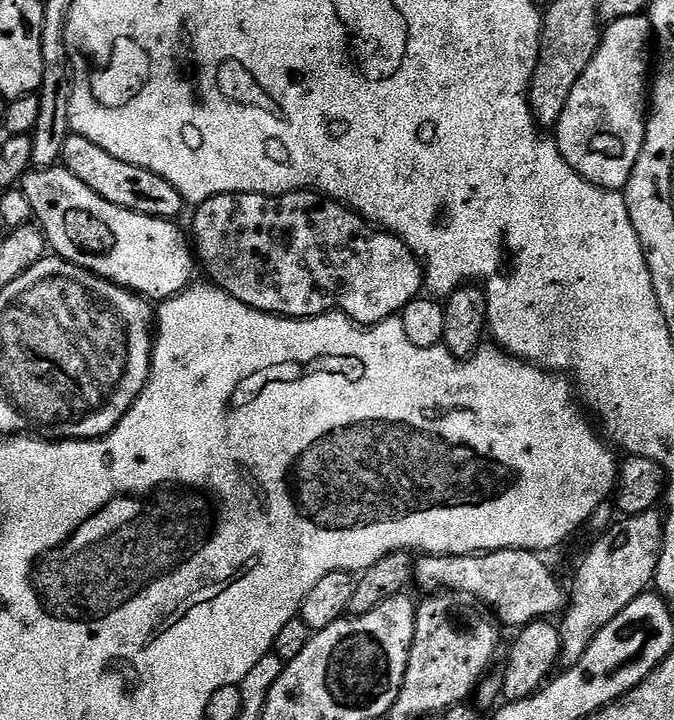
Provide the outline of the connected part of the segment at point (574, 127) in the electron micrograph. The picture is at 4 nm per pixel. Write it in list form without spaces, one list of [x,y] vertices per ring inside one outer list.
[[[647,15],[622,18],[607,25],[590,66],[586,66],[582,78],[578,78],[570,94],[570,102],[566,102],[566,110],[560,115],[560,123],[554,129],[556,145],[568,165],[582,179],[597,184],[599,188],[623,190],[638,162],[638,154],[644,145],[646,113],[650,108],[650,64],[648,68],[648,56],[644,51],[653,36],[652,22]]]

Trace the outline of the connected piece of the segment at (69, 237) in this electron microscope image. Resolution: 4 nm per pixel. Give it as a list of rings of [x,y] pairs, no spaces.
[[[63,166],[29,170],[24,175],[22,190],[26,198],[30,198],[35,223],[44,233],[47,247],[55,255],[69,260],[71,264],[77,264],[80,268],[85,268],[87,272],[93,272],[95,276],[112,280],[123,288],[129,288],[131,292],[152,302],[170,300],[189,287],[193,279],[191,276],[194,256],[190,251],[189,241],[186,236],[184,241],[183,234],[175,228],[177,225],[173,221],[157,220],[154,216],[143,216],[114,206],[106,202],[106,198],[94,194],[94,190],[86,186],[86,182],[78,182],[78,178],[74,178],[74,174],[70,174],[70,170]]]

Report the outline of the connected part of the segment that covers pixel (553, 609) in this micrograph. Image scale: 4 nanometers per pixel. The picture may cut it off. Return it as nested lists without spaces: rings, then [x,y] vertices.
[[[515,548],[474,556],[424,554],[419,558],[421,560],[417,559],[414,564],[415,587],[420,587],[424,594],[440,594],[447,590],[461,597],[473,596],[477,600],[475,603],[485,604],[480,606],[487,609],[501,625],[516,625],[522,629],[535,620],[559,617],[566,607],[565,585],[563,588],[556,581],[555,574],[544,561],[545,557],[535,552]]]

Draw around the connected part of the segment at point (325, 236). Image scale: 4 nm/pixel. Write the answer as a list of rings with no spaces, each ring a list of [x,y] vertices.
[[[305,190],[303,192],[287,192],[284,196],[259,196],[253,192],[223,192],[199,205],[195,209],[196,217],[192,220],[192,236],[194,241],[194,252],[204,263],[208,271],[207,279],[224,292],[229,292],[238,302],[250,306],[259,312],[267,312],[270,316],[282,316],[290,320],[307,320],[310,316],[325,316],[328,312],[342,312],[349,320],[361,325],[371,326],[381,324],[384,320],[393,319],[397,314],[403,312],[404,307],[417,299],[425,287],[424,266],[412,251],[400,241],[399,236],[383,231],[368,223],[364,217],[352,211],[351,208],[328,199],[327,196]]]

